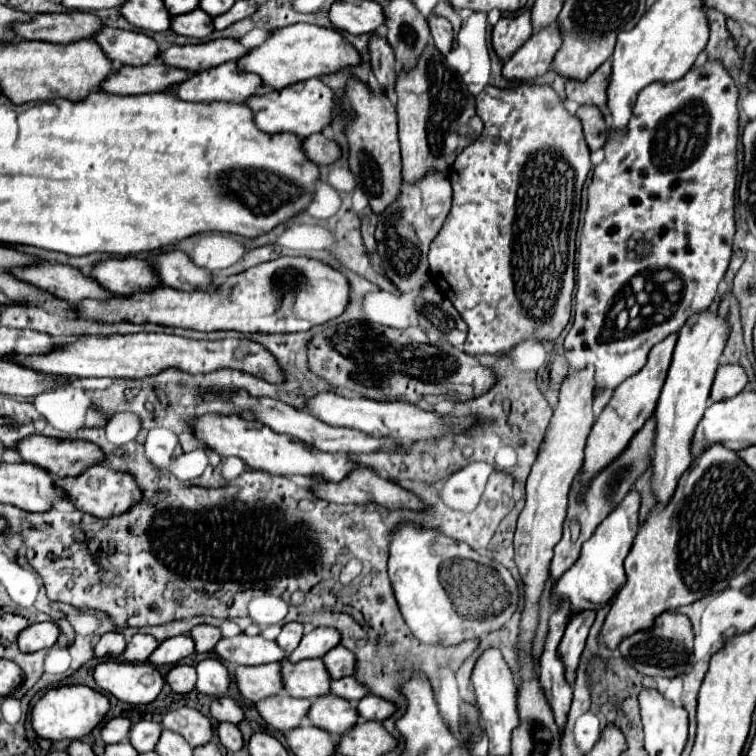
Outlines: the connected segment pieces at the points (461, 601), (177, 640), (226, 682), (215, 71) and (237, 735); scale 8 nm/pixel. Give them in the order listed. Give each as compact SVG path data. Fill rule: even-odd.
M402 525L390 543L390 581L412 635L426 645L454 647L502 629L518 607L520 587L512 573L434 529Z
M178 635L178 637L170 637L166 641L160 643L160 647L150 655L150 663L152 665L174 665L182 659L186 659L188 655L192 655L194 649L194 639L190 639L190 635Z
M204 659L196 665L198 683L196 689L210 697L220 697L230 687L230 673L218 659Z
M224 63L208 71L194 73L188 81L174 87L170 93L192 103L246 103L252 95L262 93L260 77L240 71L236 63Z
M220 723L218 729L218 739L220 743L228 749L228 751L240 751L244 747L244 739L242 739L242 733L240 729L234 725L234 723Z

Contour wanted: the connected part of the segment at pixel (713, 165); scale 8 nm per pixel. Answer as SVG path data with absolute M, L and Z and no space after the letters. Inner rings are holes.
M708 59L700 67L690 69L682 79L672 83L652 83L640 91L638 101L632 109L630 123L626 131L616 131L604 145L606 157L600 165L596 165L592 183L588 187L588 209L584 215L584 227L578 247L578 269L576 269L576 307L574 307L574 323L564 339L566 359L570 363L570 371L580 371L584 367L594 371L598 389L616 389L624 379L640 371L646 363L648 351L662 341L668 333L680 331L686 319L692 313L700 313L708 309L714 301L716 287L724 277L730 255L732 255L732 237L734 237L734 195L736 195L736 153L738 153L738 87L724 67L720 59Z

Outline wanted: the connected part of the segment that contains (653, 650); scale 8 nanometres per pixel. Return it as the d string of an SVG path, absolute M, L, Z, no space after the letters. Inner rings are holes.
M664 611L662 615L656 617L654 625L650 629L638 631L636 635L630 635L628 639L622 639L618 649L622 653L622 657L640 673L644 675L660 675L660 677L676 677L680 673L690 671L692 663L694 663L694 655L692 655L692 641L694 641L694 633L692 633L692 623L686 615L682 613L672 613L672 611Z

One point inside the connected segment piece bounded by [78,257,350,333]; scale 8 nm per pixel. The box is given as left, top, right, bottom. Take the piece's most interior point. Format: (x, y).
(290, 294)

